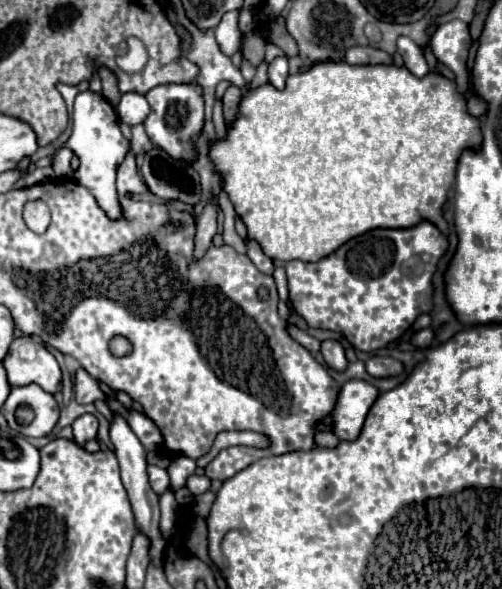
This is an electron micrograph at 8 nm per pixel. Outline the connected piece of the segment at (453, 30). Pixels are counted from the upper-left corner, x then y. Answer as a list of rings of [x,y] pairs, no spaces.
[[[457,18],[441,24],[431,38],[431,48],[437,60],[453,68],[455,76],[461,80],[467,78],[467,56],[471,44],[473,40],[469,34],[469,24]]]

